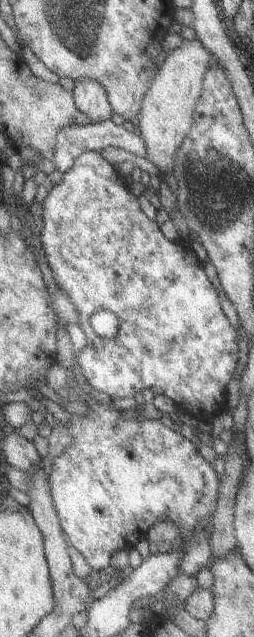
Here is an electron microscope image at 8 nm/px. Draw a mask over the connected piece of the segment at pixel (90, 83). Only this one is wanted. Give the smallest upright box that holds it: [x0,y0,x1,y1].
[74,79,115,123]

